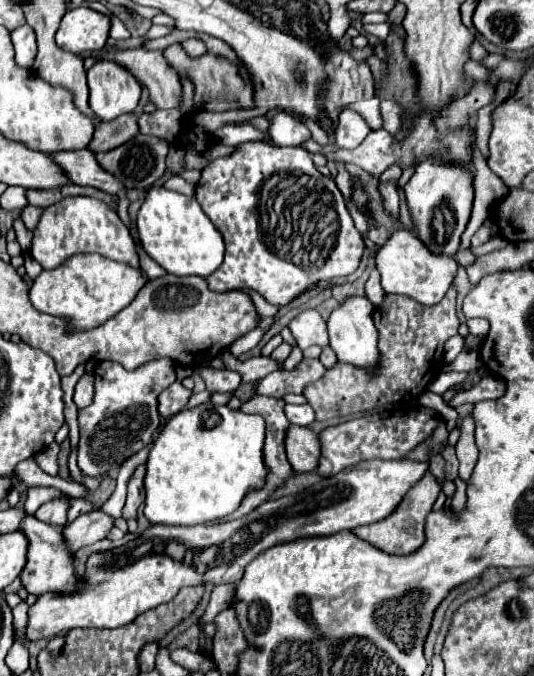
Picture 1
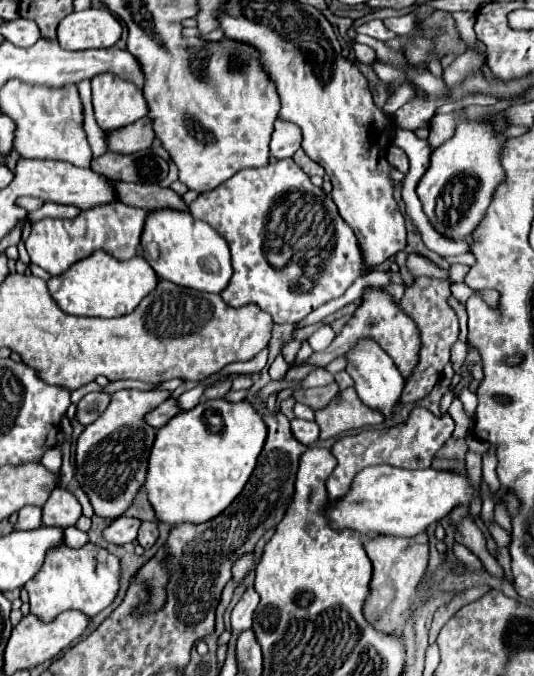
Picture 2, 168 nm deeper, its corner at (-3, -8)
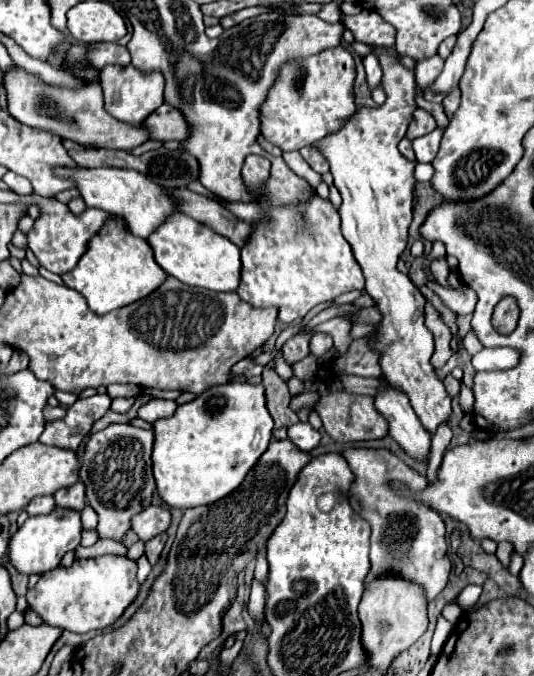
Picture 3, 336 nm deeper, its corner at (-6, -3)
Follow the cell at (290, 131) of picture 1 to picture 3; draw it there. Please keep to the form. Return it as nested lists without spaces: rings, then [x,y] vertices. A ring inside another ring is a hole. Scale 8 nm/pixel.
[[[343,46],[327,48],[309,58],[285,62],[259,108],[261,136],[281,150],[301,150],[303,146],[339,132],[339,128],[343,128],[343,124],[355,114],[353,84],[353,56]]]

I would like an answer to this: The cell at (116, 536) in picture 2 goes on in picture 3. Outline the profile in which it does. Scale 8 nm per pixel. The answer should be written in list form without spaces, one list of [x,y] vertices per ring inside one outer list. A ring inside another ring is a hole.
[[[149,506],[143,512],[139,512],[139,516],[135,516],[131,530],[143,540],[151,540],[163,532],[167,532],[171,524],[171,514],[167,508],[161,506]]]

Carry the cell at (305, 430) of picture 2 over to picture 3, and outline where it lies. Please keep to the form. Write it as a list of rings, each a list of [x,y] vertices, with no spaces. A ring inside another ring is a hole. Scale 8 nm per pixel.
[[[299,422],[287,428],[287,438],[303,452],[311,452],[319,444],[319,432],[309,422]]]

